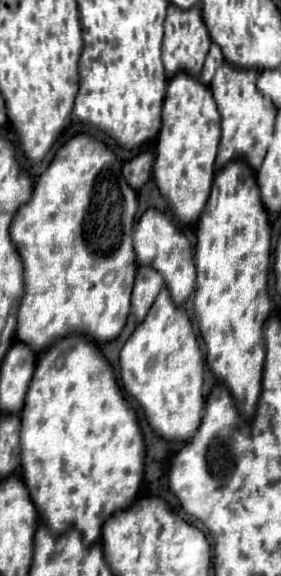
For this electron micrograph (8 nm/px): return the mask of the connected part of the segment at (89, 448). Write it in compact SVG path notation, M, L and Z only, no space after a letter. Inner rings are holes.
M70 335L70 337L64 337L62 341L56 341L38 359L38 365L36 365L36 371L34 371L34 377L32 377L32 383L30 383L30 389L28 389L28 403L20 411L20 419L20 466L22 481L26 481L28 493L30 493L32 501L34 501L38 513L40 513L40 519L50 527L54 537L60 537L68 529L68 525L72 525L72 527L76 527L82 533L84 545L98 543L100 531L102 531L102 525L104 525L106 517L110 517L110 513L118 513L118 509L128 509L132 505L136 493L139 491L144 474L144 439L142 439L142 433L140 433L134 409L128 407L128 403L126 403L118 383L116 383L116 377L114 377L114 371L112 371L110 363L104 359L104 355L100 353L100 349L96 347L94 341L90 341L88 337L82 337L82 335Z

